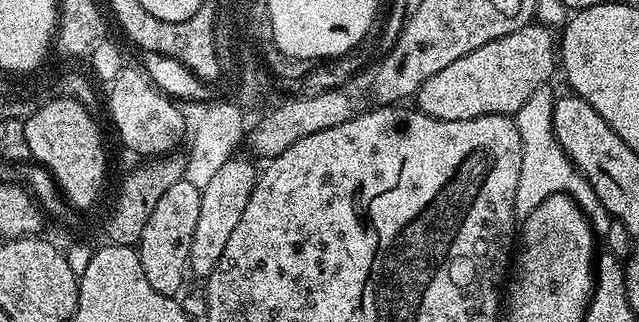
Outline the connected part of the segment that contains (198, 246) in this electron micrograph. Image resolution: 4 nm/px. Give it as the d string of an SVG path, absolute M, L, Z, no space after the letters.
M234 156L215 172L215 177L201 190L199 204L199 220L195 223L195 234L191 236L191 250L187 270L201 280L208 279L210 272L219 264L219 256L223 256L223 248L227 248L227 240L231 240L231 232L239 225L239 216L243 216L243 208L247 208L247 200L251 200L251 192L257 183L258 167L248 162L248 157Z

